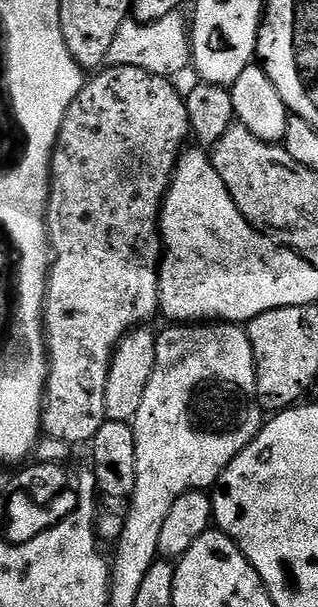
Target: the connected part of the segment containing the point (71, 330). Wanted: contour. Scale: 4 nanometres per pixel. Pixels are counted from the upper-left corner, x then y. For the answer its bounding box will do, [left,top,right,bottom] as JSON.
[41,66,191,444]

